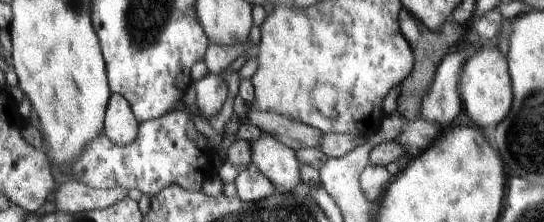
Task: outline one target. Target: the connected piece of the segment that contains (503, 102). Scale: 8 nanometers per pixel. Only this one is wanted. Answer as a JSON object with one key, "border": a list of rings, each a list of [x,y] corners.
{"border":[[[483,48],[467,55],[459,80],[460,98],[467,115],[477,123],[477,127],[499,125],[507,117],[513,105],[510,71],[507,71],[507,61],[497,48]]]}

